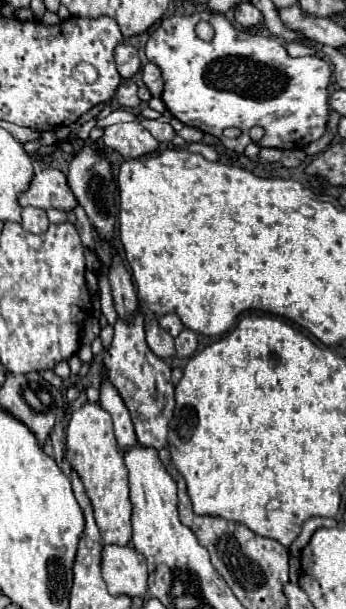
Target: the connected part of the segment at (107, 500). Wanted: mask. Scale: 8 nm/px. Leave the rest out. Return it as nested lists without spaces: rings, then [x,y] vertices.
[[[85,403],[73,411],[65,435],[65,461],[85,485],[85,493],[93,505],[95,521],[101,531],[103,543],[127,545],[131,541],[131,513],[133,513],[127,467],[123,463],[123,455],[117,451],[111,415],[101,405]]]

